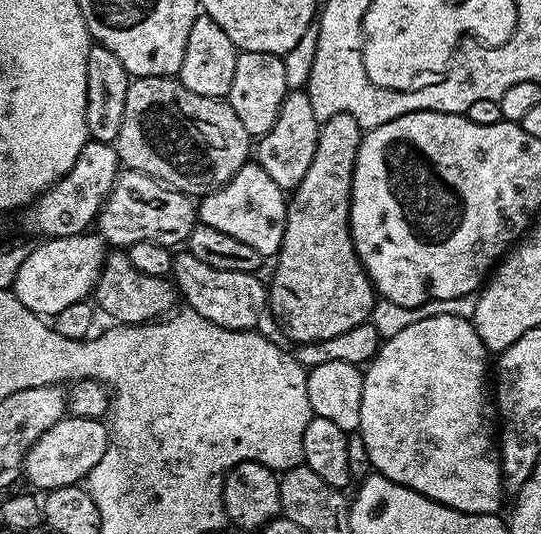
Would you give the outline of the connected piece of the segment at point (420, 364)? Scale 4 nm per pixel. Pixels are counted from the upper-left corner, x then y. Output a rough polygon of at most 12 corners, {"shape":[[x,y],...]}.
{"shape":[[433,314],[364,367],[360,436],[397,487],[503,495],[491,354]]}

